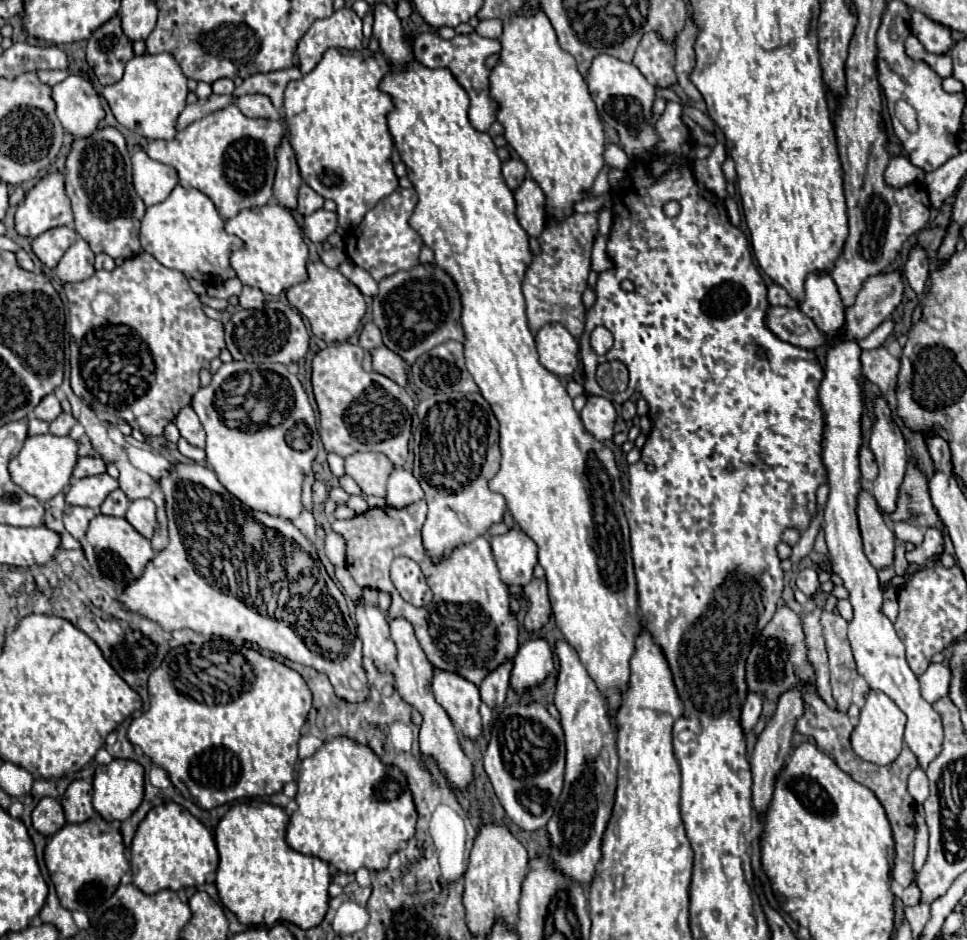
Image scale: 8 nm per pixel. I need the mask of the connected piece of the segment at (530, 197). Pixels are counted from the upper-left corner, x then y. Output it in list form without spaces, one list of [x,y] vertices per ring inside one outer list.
[[[526,178],[514,190],[514,200],[516,200],[518,222],[532,238],[538,238],[544,230],[544,194],[542,190],[536,186],[536,182]]]

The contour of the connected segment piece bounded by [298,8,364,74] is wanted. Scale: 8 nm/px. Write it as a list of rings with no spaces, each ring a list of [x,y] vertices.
[[[342,8],[330,18],[316,20],[298,44],[300,72],[312,72],[328,48],[358,50],[362,38],[362,20],[352,8]]]

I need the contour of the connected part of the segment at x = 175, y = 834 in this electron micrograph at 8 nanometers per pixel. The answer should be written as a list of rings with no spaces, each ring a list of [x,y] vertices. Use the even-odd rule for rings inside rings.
[[[176,802],[152,808],[140,822],[132,840],[132,884],[144,894],[154,894],[164,888],[180,890],[190,886],[202,886],[208,874],[216,872],[218,862],[220,856],[210,830]]]

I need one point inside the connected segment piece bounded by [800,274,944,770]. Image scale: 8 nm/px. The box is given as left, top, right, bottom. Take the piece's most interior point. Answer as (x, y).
(879, 653)

